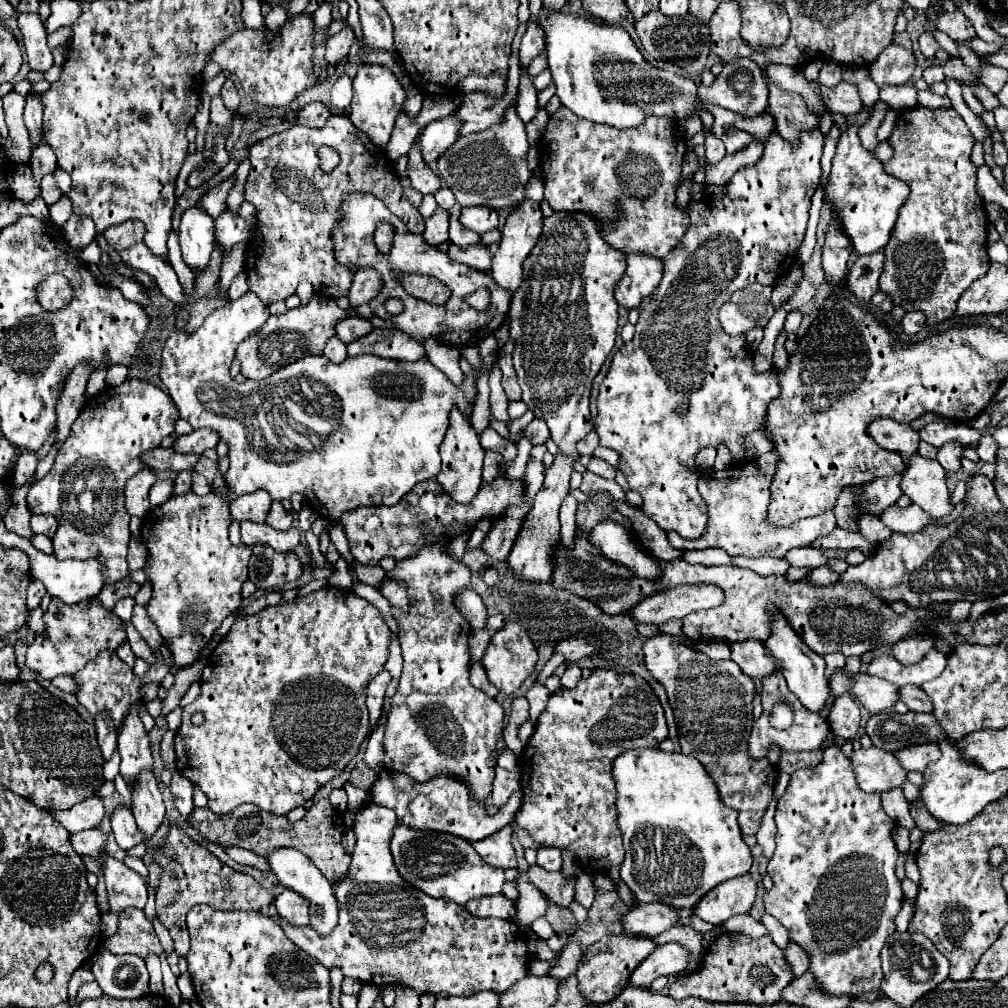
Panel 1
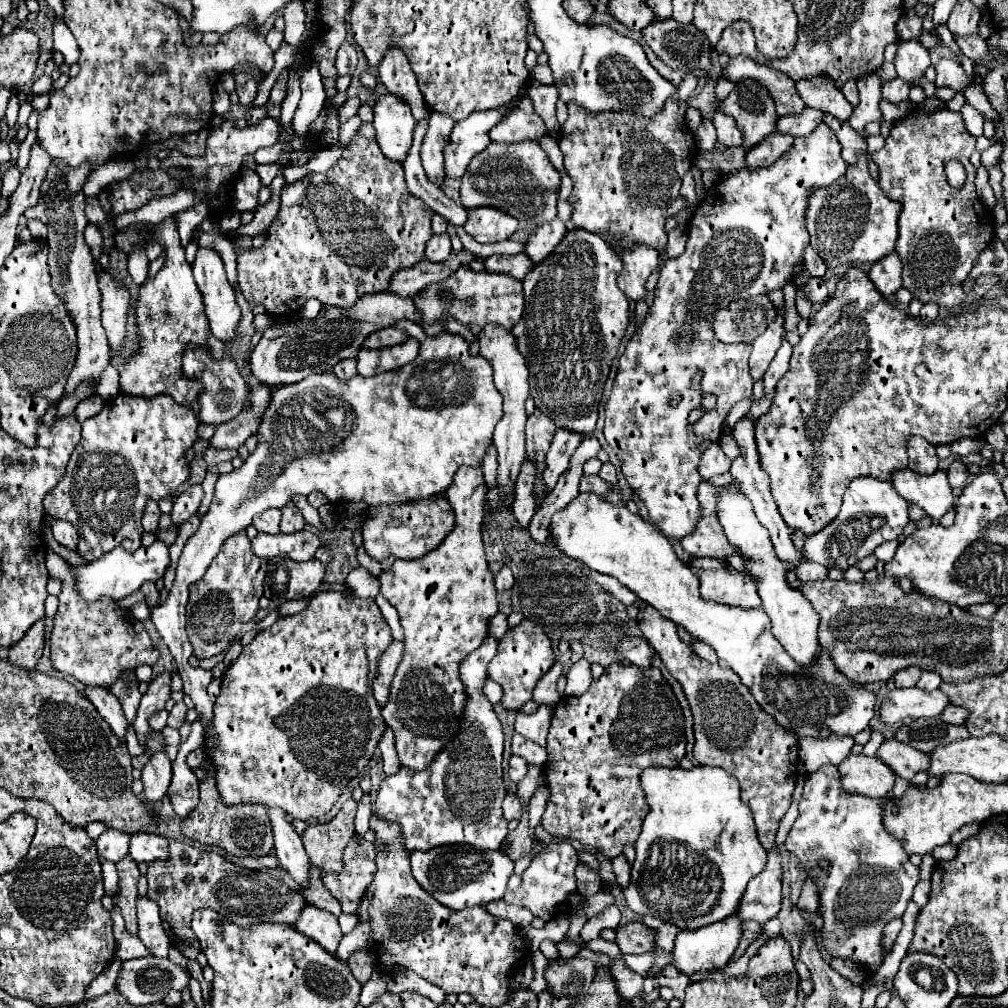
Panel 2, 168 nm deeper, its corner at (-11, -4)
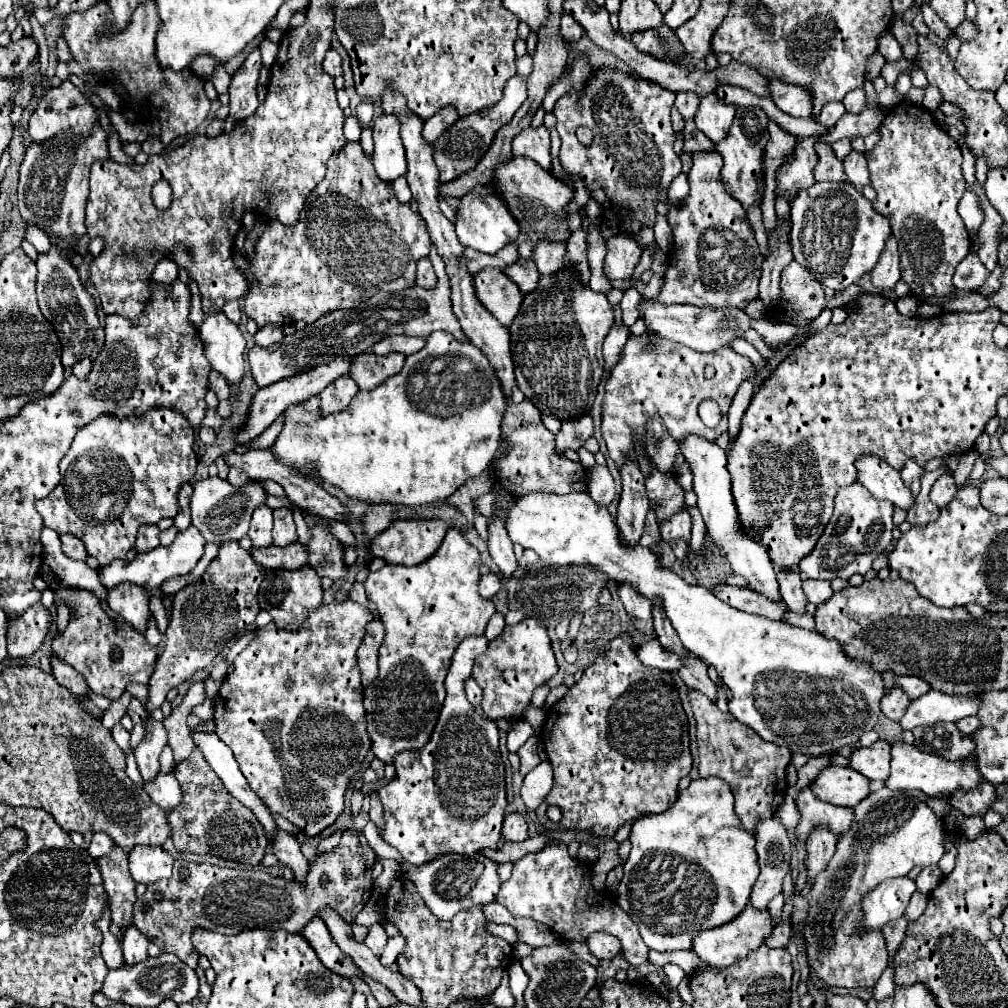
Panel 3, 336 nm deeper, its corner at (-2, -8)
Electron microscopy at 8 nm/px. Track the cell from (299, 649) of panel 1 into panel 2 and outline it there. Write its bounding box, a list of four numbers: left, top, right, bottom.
[205,591,391,821]

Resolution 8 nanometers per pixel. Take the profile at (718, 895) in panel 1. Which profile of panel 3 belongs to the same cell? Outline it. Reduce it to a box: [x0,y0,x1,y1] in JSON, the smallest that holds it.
[750,815,792,909]

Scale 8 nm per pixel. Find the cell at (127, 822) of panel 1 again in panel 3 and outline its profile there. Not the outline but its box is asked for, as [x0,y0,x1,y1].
[130,847,172,885]

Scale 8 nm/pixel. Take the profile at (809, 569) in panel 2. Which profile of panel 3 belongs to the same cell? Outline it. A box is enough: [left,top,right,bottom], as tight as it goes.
[802,579,834,605]

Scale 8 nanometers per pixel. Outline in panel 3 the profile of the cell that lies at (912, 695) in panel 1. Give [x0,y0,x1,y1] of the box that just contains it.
[956,717,982,735]

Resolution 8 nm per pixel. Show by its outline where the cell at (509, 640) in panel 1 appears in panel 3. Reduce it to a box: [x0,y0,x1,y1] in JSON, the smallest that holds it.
[472,619,558,719]

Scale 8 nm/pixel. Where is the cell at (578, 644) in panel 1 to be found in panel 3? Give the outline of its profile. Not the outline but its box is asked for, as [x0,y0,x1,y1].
[638,639,684,673]

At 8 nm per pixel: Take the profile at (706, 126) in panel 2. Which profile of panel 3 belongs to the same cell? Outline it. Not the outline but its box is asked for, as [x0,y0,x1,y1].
[674,91,700,119]

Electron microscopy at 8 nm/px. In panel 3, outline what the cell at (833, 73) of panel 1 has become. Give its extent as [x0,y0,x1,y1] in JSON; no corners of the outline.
[842,89,866,115]

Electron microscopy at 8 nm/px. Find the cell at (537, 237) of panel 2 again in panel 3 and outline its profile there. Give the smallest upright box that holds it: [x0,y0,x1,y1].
[534,243,564,275]

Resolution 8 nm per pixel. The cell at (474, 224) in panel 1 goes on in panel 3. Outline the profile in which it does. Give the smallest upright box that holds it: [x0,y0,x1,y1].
[456,183,520,255]

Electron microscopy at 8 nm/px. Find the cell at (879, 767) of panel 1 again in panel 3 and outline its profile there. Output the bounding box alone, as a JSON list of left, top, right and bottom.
[810,765,870,807]

